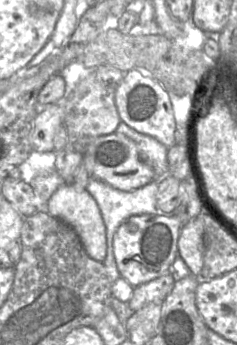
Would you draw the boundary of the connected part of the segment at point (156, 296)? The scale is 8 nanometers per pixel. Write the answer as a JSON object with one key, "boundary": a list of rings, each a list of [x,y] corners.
{"boundary":[[[170,272],[141,284],[133,289],[132,297],[127,304],[136,312],[150,303],[162,303],[172,291],[174,283],[175,278]]]}

